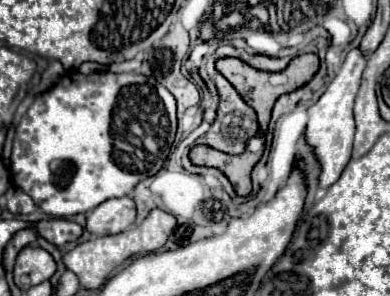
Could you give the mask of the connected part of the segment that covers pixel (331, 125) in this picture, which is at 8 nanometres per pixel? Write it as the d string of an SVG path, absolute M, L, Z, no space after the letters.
M361 48L349 50L339 74L329 82L327 90L321 94L321 98L309 108L309 122L307 122L307 142L315 148L317 158L321 160L321 188L329 188L339 176L341 170L347 166L351 158L351 146L353 146L353 134L355 134L355 122L353 122L353 102L359 90L361 74L365 68L367 58L363 56Z

